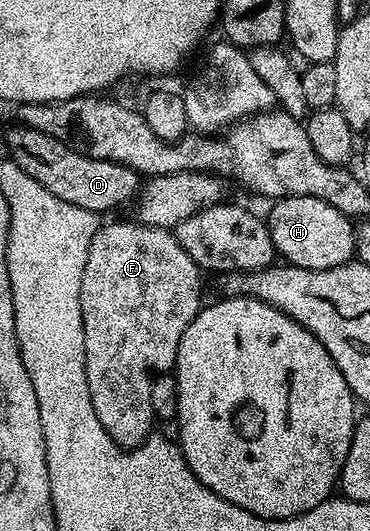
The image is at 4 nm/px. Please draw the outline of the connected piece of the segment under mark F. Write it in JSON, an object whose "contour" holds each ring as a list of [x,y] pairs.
{"contour":[[[136,221],[109,223],[106,227],[104,224],[98,226],[87,249],[87,265],[83,269],[79,293],[87,389],[91,393],[91,405],[95,409],[95,417],[99,417],[99,425],[103,425],[103,429],[107,429],[110,437],[123,449],[139,446],[154,430],[151,409],[154,373],[174,370],[179,341],[203,306],[201,278],[201,268],[187,257],[176,234],[163,227],[148,227]]]}

